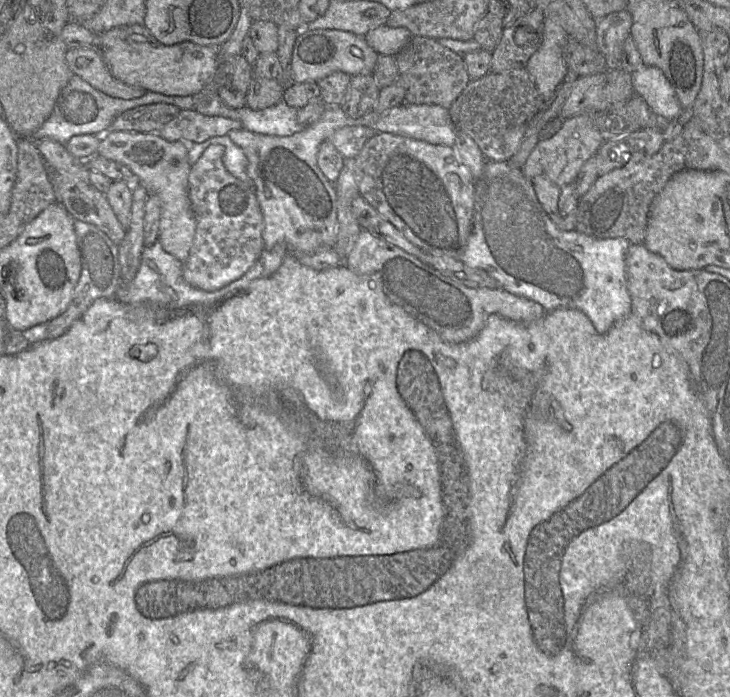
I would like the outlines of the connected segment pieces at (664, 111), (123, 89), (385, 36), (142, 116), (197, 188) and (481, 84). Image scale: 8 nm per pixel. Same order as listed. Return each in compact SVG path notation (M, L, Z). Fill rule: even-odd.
M642 65L631 73L631 81L634 92L644 99L654 114L667 120L687 116L674 89L660 69Z
M69 48L65 59L73 75L81 77L95 89L109 96L132 99L141 97L147 92L115 78L107 67L99 48Z
M386 24L369 31L364 39L379 55L396 55L414 37L402 27L390 27Z
M167 103L138 106L116 116L110 125L110 130L159 132L166 123L179 114L180 110L176 105Z
M209 146L192 165L188 177L188 195L196 219L196 231L188 258L183 263L183 278L191 286L216 291L243 276L264 250L263 214L252 181L242 181L230 174L223 164L223 146Z
M513 69L501 74L488 72L481 78L471 79L449 113L456 129L472 138L487 160L505 162L518 151L529 122L547 105L529 72Z

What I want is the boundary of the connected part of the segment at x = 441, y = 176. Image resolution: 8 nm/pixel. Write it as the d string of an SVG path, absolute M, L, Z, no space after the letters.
M376 132L354 158L354 173L359 196L407 240L429 254L459 259L472 228L475 189L471 188L474 177L465 165L459 164L453 147Z

